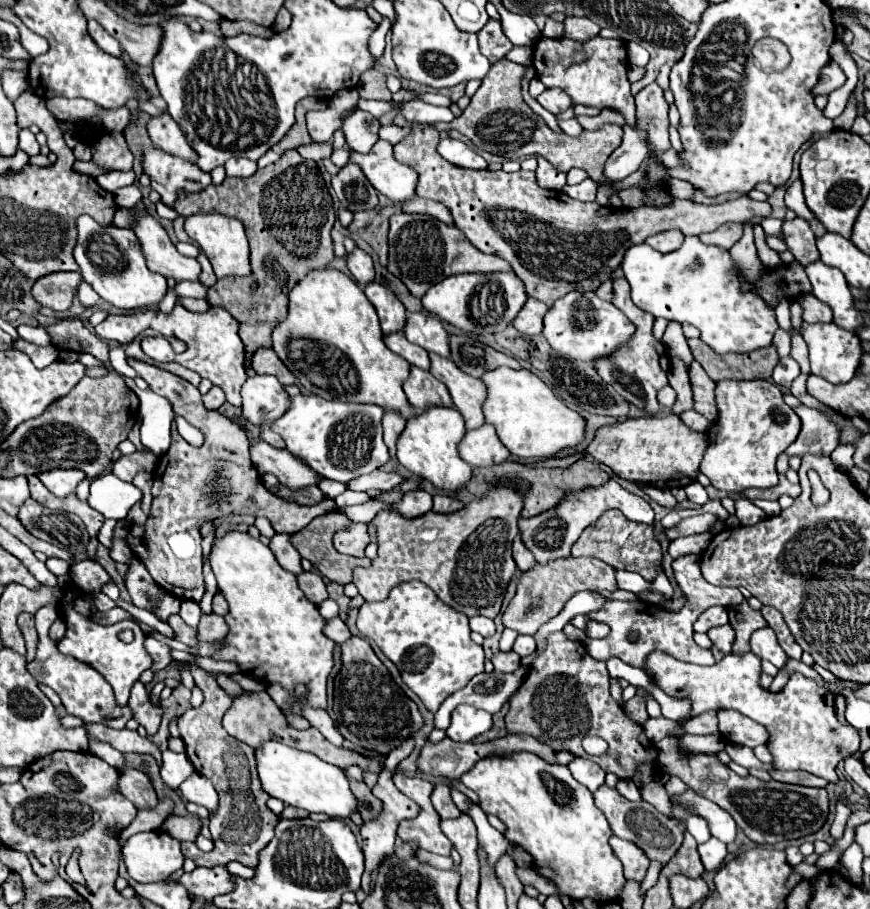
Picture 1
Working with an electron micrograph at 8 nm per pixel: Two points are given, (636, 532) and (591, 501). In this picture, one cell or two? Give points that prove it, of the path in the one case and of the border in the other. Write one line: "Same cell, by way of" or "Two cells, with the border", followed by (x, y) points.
Two cells, with the border (572, 557), (572, 547), (580, 538), (582, 531), (588, 525), (596, 523), (608, 510), (618, 509), (628, 519), (638, 523), (656, 524)

